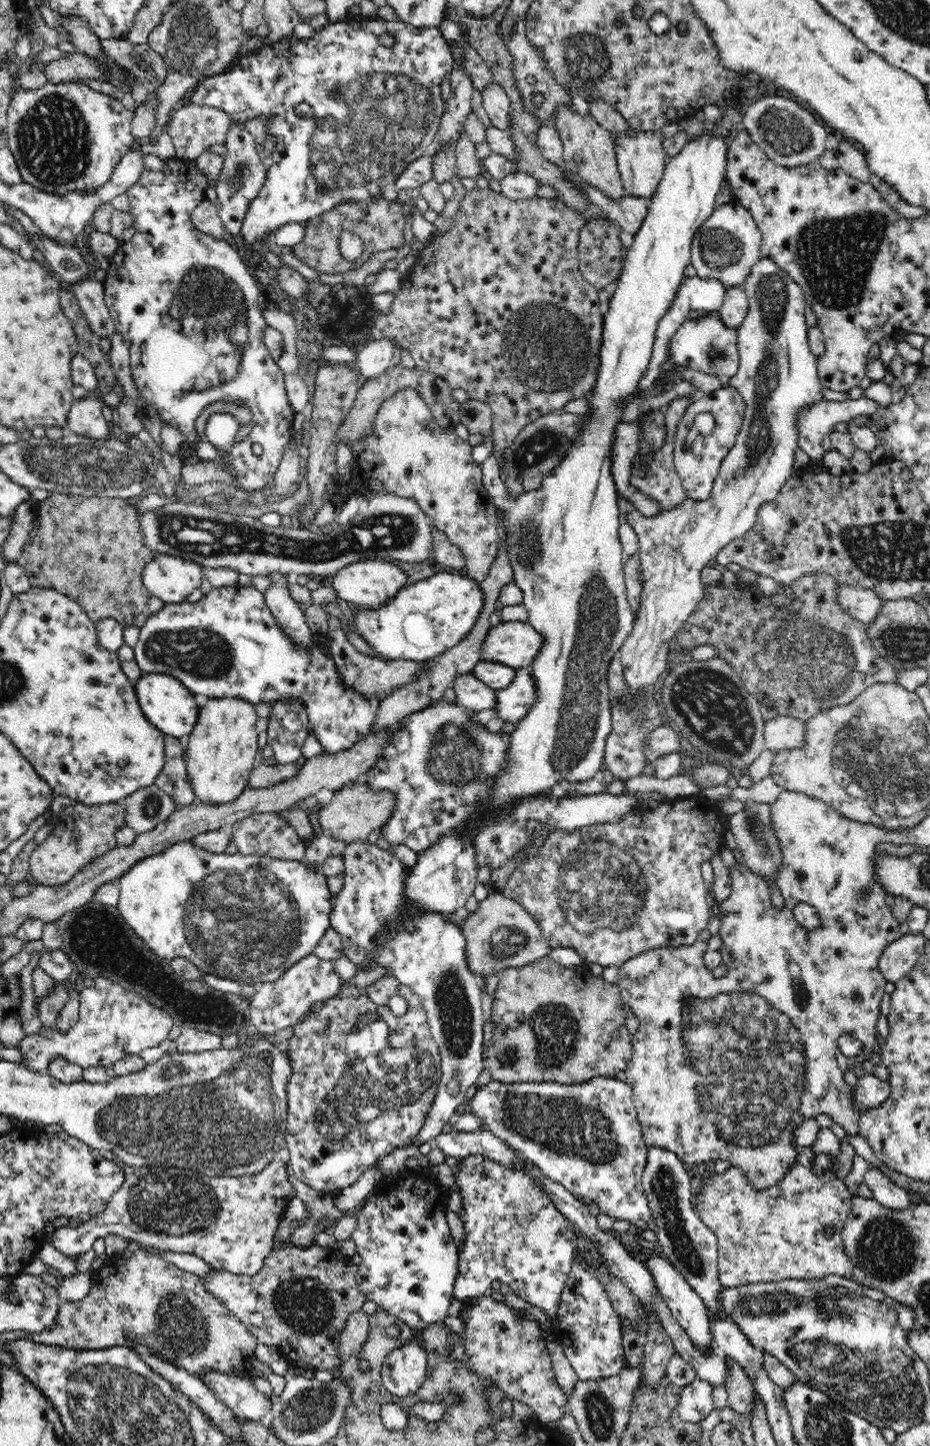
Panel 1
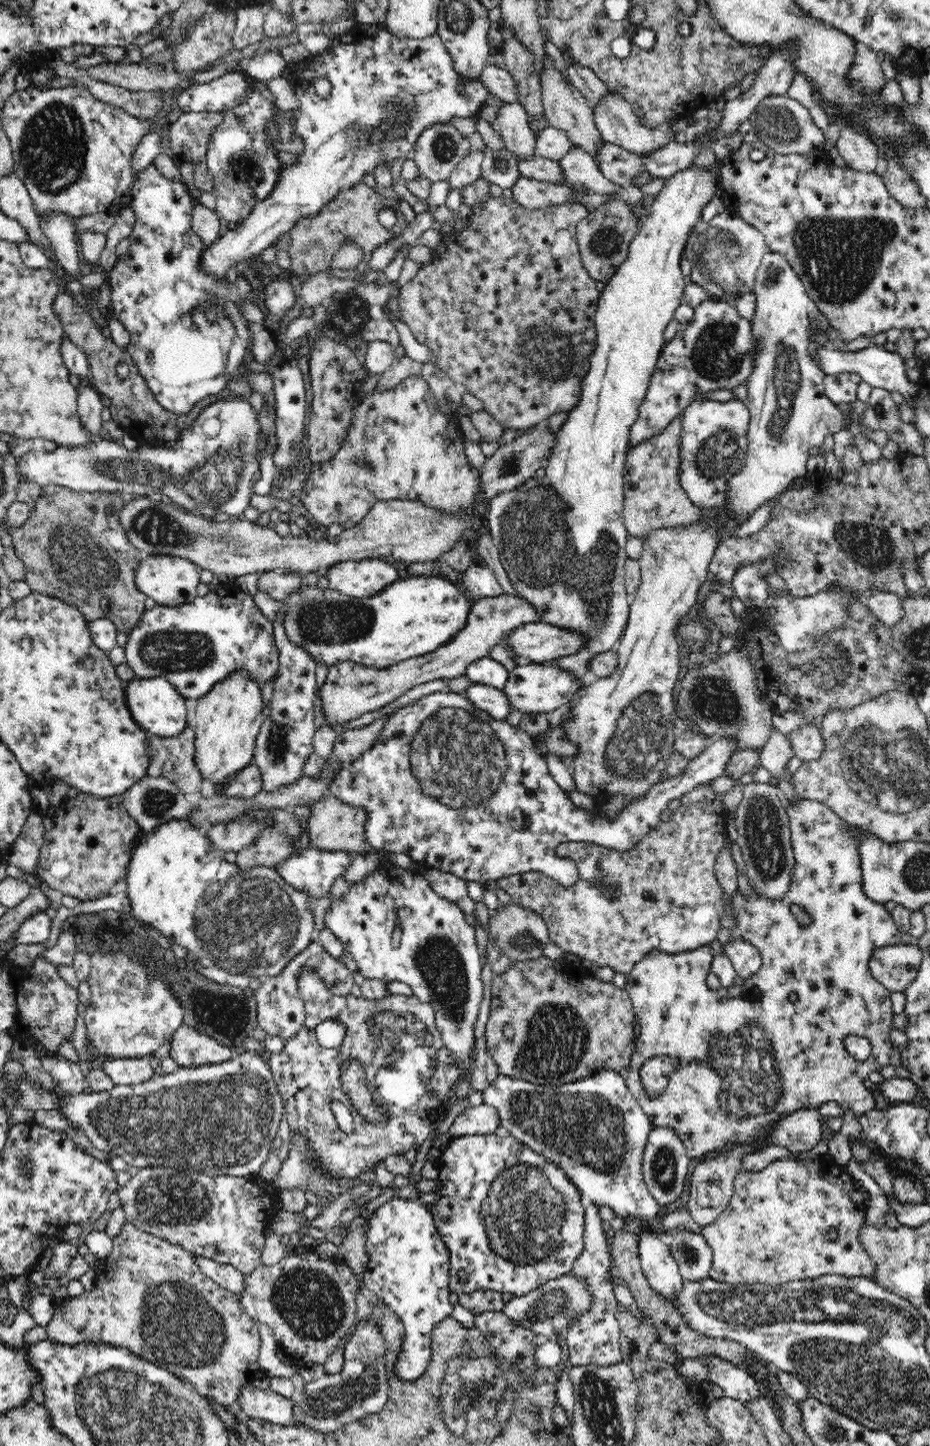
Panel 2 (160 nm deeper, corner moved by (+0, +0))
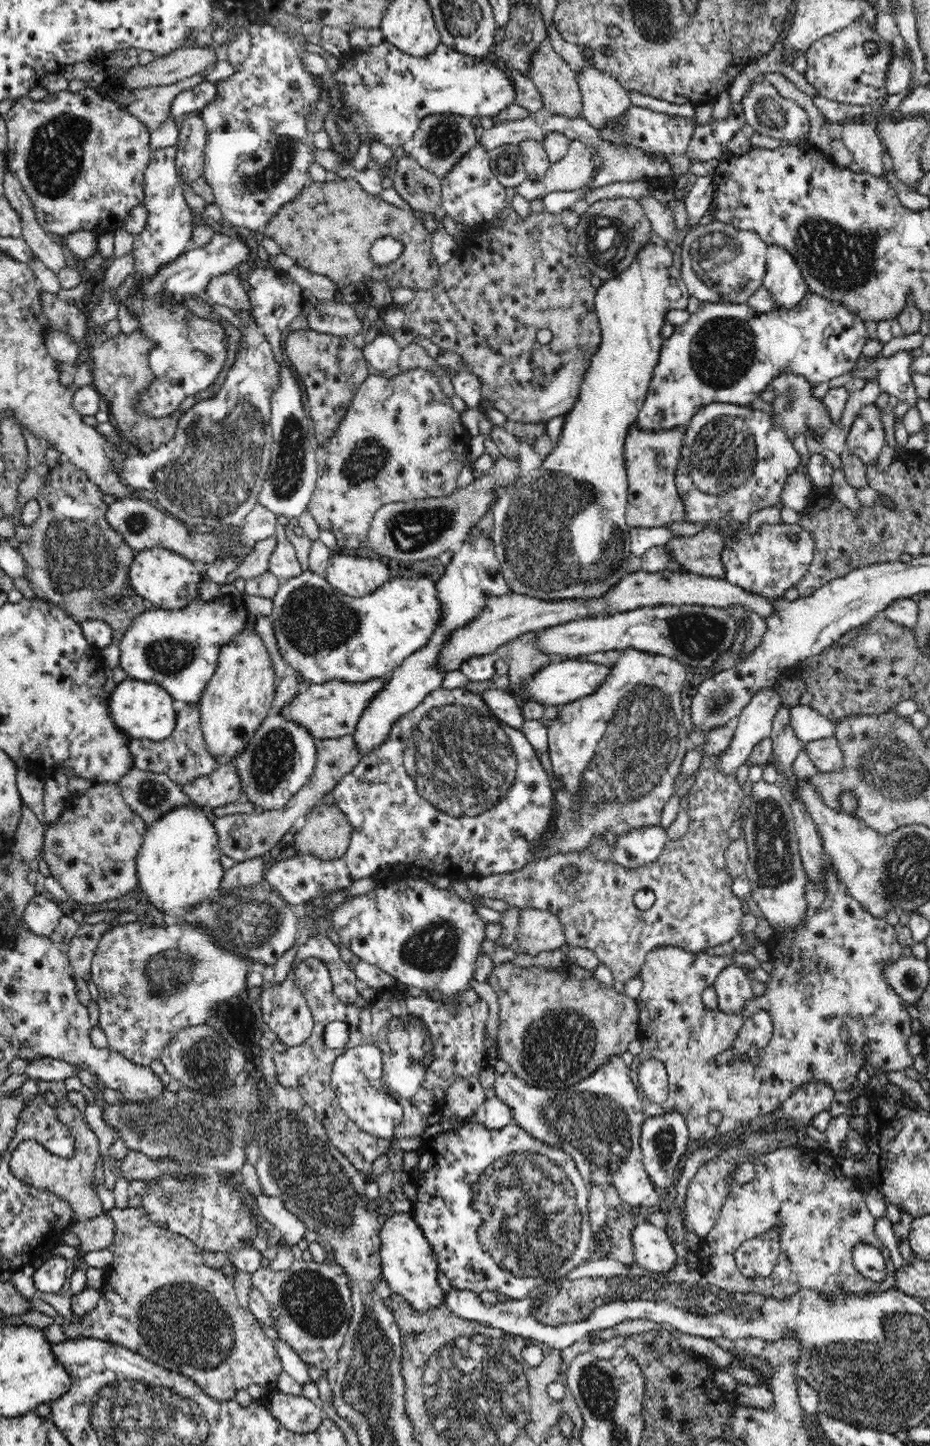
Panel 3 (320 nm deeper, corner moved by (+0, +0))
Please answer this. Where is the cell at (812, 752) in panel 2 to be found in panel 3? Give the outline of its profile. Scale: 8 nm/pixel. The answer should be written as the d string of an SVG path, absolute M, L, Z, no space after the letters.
M832 737L816 739L803 743L812 762L821 772L838 772L842 768L842 749L838 739Z

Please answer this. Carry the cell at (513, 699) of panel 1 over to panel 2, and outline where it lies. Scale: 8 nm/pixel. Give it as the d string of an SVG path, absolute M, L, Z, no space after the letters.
M532 664L530 666L515 666L509 672L508 682L503 688L510 699L511 710L535 715L538 712L552 712L563 704L572 704L578 696L580 684L574 675L566 674L554 664Z

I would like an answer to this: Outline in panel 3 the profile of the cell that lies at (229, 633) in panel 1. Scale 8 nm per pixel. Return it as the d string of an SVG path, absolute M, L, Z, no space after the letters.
M242 595L228 596L226 600L223 600L223 596L207 601L196 598L181 609L170 610L156 607L145 610L134 619L134 624L131 624L120 638L118 666L128 673L130 679L162 685L173 700L199 703L206 685L216 670L222 648L233 642L234 638L238 638L246 627L252 627L252 622L253 618L246 611Z

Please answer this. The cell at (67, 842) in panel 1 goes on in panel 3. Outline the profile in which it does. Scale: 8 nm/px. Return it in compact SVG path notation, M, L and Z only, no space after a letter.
M116 783L93 784L86 793L73 794L54 823L46 825L43 851L50 874L64 887L69 898L82 904L100 904L137 888L136 856L147 831L144 819L132 810Z

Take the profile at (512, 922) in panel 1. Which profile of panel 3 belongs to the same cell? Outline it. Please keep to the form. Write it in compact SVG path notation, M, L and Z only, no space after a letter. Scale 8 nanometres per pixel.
M519 909L519 934L513 945L518 952L536 956L539 952L560 949L566 944L562 923L547 910Z

